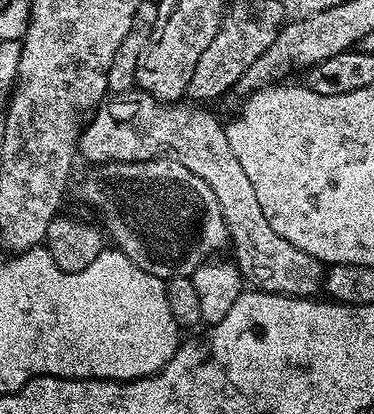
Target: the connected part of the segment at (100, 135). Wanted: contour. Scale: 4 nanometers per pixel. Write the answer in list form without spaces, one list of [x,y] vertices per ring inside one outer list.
[[[139,87],[111,94],[96,106],[81,128],[79,156],[92,161],[88,163],[146,161],[150,157],[148,145],[157,145],[214,191],[220,218],[228,228],[227,240],[236,251],[234,264],[249,286],[266,293],[285,293],[287,297],[316,297],[324,284],[325,266],[268,226],[262,207],[258,207],[258,194],[230,148],[222,121],[220,125],[219,119],[199,104],[184,104],[155,101]]]

